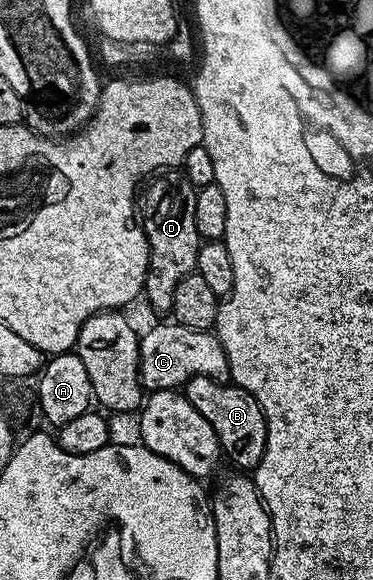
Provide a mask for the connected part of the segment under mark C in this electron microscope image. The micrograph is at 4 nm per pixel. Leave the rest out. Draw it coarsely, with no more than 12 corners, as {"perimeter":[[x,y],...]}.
{"perimeter":[[167,321],[141,332],[138,376],[147,392],[197,375],[222,381],[217,335]]}

